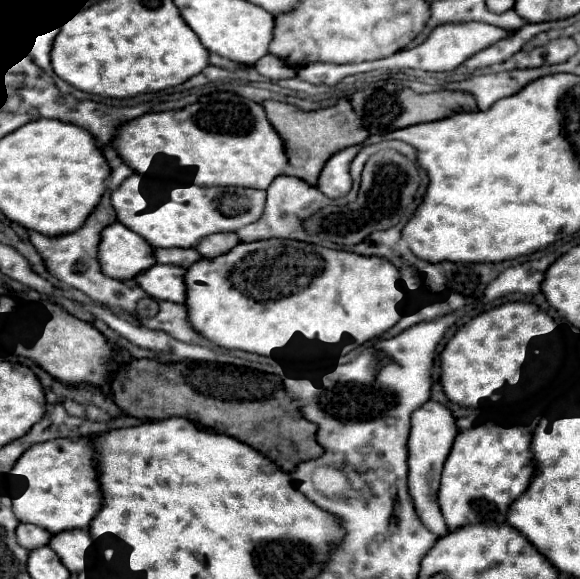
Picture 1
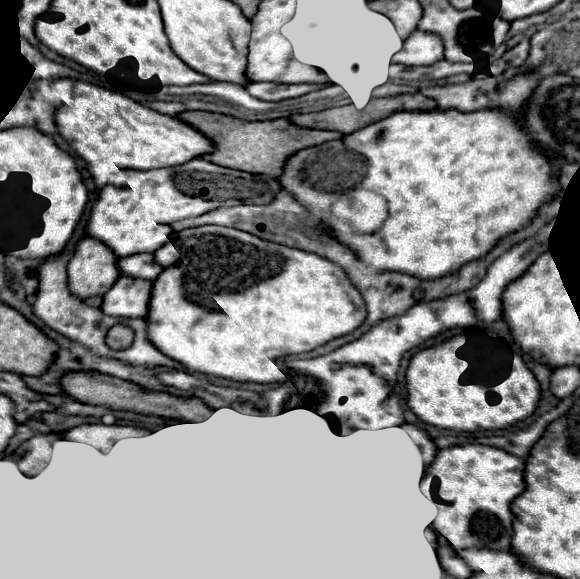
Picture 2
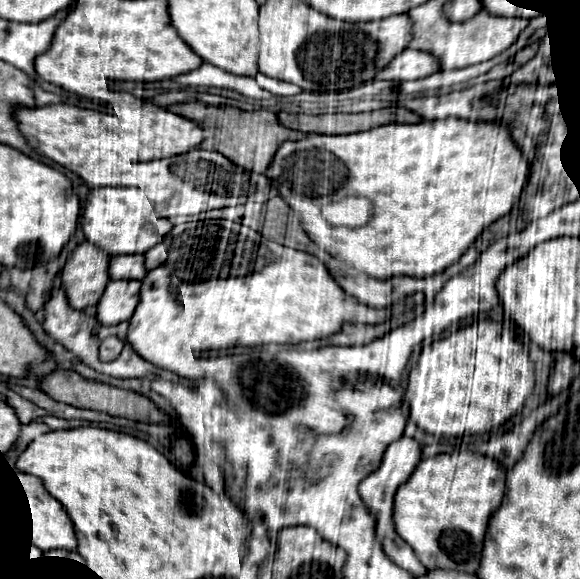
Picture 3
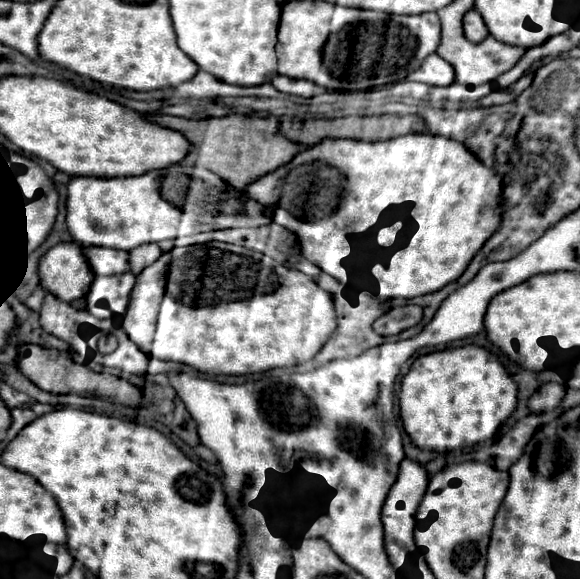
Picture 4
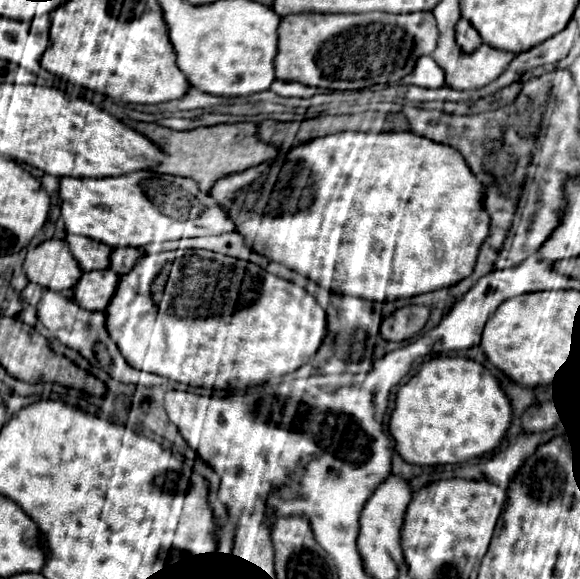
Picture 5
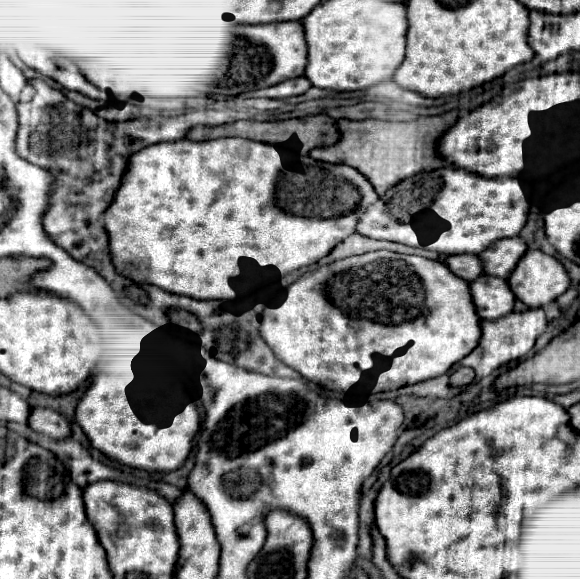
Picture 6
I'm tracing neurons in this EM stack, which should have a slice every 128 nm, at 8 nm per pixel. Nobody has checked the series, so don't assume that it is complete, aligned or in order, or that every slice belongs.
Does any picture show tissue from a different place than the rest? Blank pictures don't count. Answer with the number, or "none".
none

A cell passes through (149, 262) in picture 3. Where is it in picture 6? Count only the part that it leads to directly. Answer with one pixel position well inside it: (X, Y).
(468, 267)

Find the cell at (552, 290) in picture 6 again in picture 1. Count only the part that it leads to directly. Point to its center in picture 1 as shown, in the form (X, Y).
(123, 253)

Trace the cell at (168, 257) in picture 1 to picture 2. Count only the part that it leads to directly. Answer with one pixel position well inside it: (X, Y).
(137, 266)

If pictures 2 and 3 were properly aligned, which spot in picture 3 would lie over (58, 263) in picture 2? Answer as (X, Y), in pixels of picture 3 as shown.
(64, 266)

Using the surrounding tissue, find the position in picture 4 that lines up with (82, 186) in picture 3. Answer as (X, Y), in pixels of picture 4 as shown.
(70, 176)

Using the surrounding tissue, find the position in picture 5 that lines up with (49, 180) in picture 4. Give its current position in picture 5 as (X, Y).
(50, 179)

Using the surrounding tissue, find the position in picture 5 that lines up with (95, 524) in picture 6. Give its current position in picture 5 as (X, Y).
(489, 533)

